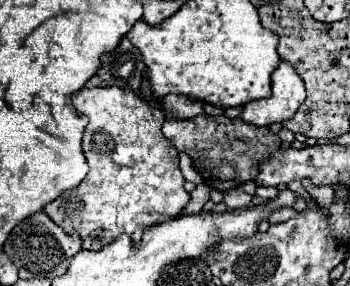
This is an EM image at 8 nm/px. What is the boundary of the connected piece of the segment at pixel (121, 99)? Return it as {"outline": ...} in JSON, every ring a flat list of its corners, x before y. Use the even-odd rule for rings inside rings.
{"outline":[[83,87,73,95,77,111,89,117,89,125,83,135,83,153,89,163,89,173,79,187,61,193,55,201,45,205,45,213,61,227,77,231,83,239,83,249,103,249,113,243,121,233,127,233,133,243,141,241,143,229,161,223,169,217,177,217,189,203,189,193,183,189,185,177,179,169,179,153,175,145,161,133,165,113,159,107,147,105,133,91,121,87]]}

